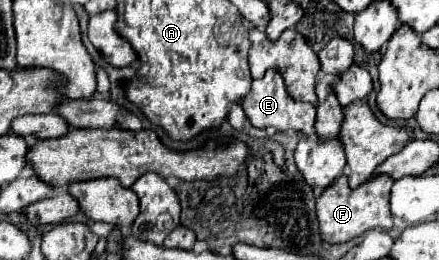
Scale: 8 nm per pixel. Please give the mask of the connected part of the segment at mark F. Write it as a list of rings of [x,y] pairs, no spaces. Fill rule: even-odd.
[[[340,176],[332,188],[326,188],[320,198],[316,200],[316,218],[320,226],[320,238],[328,244],[342,244],[356,236],[362,236],[364,232],[372,228],[390,230],[392,228],[392,214],[388,208],[390,200],[390,188],[394,180],[390,176],[378,176],[370,178],[366,184],[362,184],[356,190],[348,188],[348,178]]]

